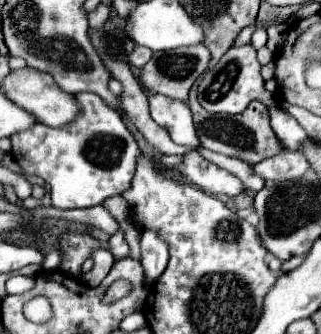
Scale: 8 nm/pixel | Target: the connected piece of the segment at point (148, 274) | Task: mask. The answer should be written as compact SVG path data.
M144 231L140 239L140 263L144 267L146 283L152 285L168 265L168 247L154 231Z

